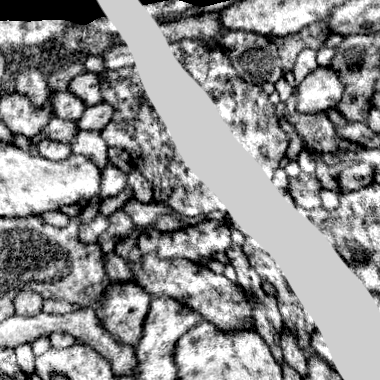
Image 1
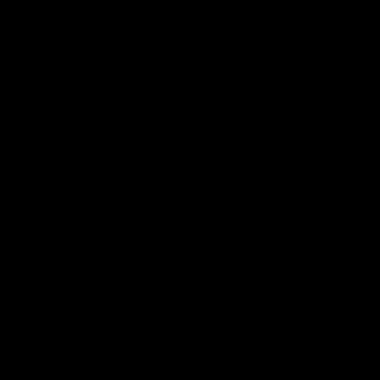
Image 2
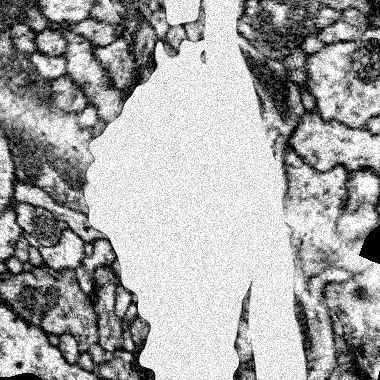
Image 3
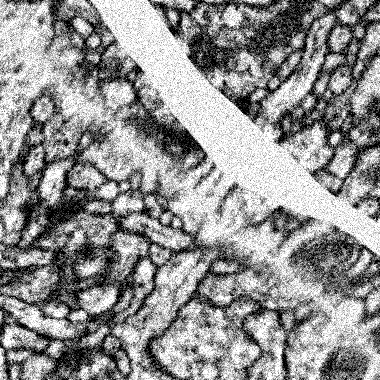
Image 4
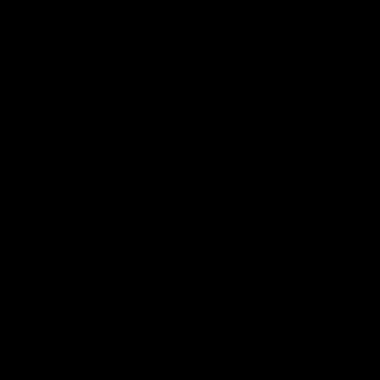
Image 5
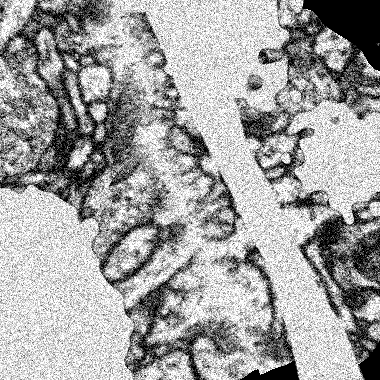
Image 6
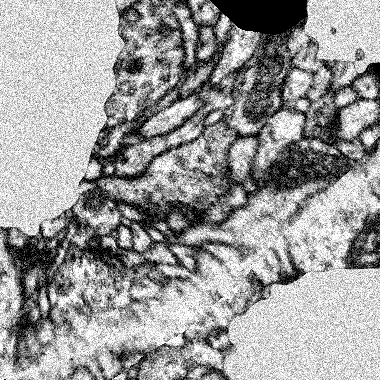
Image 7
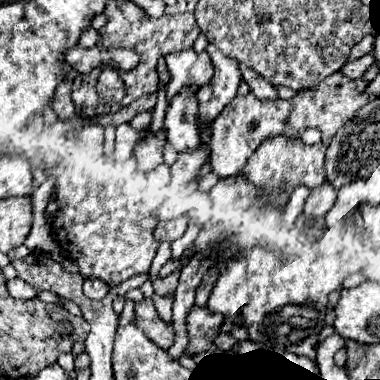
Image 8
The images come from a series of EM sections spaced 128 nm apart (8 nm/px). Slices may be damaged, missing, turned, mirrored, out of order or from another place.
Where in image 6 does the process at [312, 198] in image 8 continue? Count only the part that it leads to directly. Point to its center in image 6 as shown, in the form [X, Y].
[138, 244]

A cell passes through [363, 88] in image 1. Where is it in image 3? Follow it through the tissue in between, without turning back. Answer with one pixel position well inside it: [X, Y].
[56, 301]

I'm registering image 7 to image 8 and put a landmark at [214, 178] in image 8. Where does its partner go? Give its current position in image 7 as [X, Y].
[155, 209]

